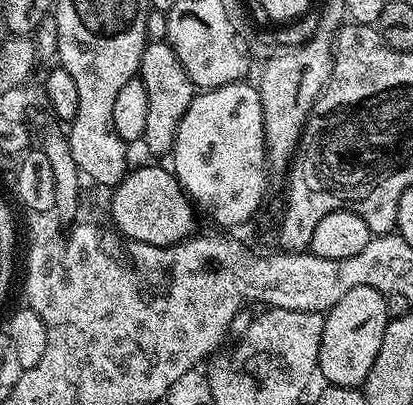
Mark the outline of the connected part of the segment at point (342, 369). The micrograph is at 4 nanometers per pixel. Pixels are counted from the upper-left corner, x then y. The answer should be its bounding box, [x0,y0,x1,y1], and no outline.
[317,287,391,388]

